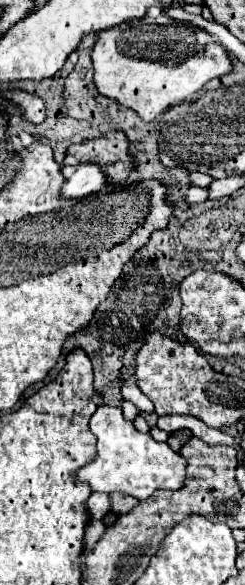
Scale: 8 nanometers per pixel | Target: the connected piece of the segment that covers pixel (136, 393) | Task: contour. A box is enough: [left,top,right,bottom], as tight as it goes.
[123,384,153,412]

